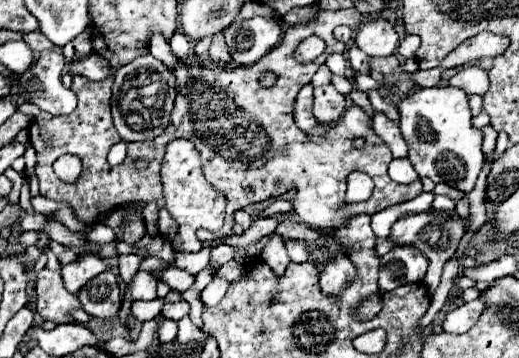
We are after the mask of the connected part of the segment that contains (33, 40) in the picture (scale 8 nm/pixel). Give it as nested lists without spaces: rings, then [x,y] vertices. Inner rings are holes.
[[[30,31],[30,33],[24,33],[24,41],[30,45],[30,49],[40,55],[42,51],[46,49],[54,49],[54,45],[50,45],[50,41],[46,41],[46,37],[42,37],[40,31]]]

